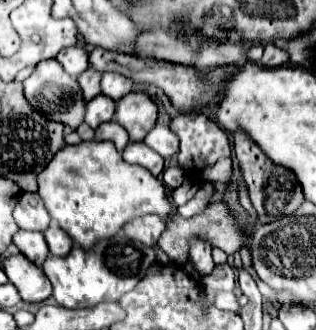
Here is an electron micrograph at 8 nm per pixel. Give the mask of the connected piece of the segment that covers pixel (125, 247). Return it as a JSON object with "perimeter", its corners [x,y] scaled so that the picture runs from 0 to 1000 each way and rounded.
{"perimeter":[[[386,703],[348,727],[316,727],[285,758],[234,745],[215,776],[184,782],[152,770],[133,800],[139,830],[171,867],[171,903],[203,933],[285,933],[316,915],[367,915],[386,891],[411,885],[494,794],[494,758],[449,733],[418,733]]]}

